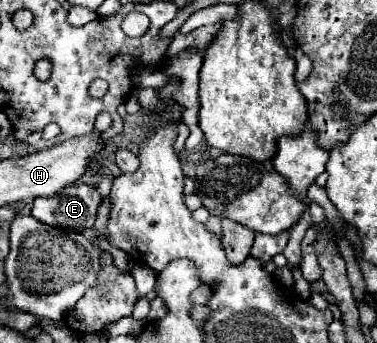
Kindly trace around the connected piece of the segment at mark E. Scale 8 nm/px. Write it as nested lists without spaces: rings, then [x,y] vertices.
[[[77,183],[61,189],[61,193],[55,193],[53,197],[35,199],[31,215],[51,227],[83,233],[93,227],[99,205],[101,197],[97,189]]]

